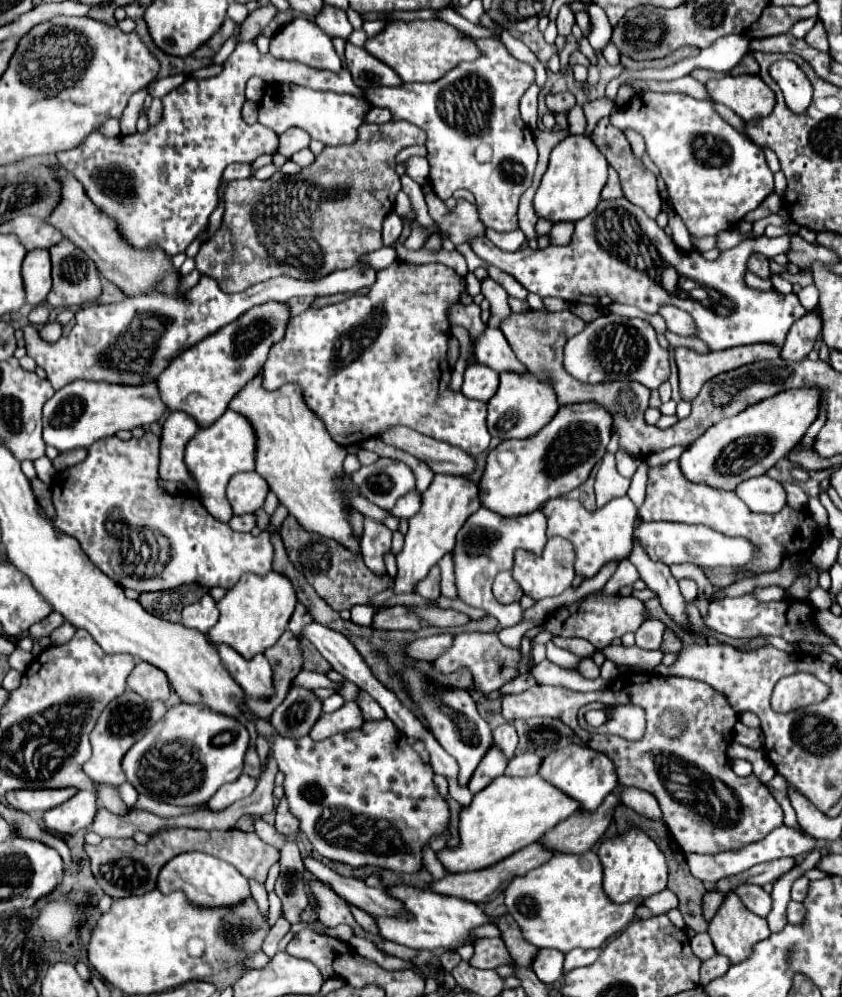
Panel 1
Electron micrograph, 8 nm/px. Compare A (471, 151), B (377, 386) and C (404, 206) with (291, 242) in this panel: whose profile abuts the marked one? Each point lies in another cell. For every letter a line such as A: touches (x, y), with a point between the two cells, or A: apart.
A: touches (415, 125)
B: touches (370, 252)
C: touches (395, 199)

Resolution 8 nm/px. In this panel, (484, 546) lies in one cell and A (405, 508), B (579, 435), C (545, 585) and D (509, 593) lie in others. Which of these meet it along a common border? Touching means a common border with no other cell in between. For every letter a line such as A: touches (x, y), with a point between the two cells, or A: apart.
A: apart
B: touches (509, 516)
C: touches (528, 552)
D: touches (494, 595)

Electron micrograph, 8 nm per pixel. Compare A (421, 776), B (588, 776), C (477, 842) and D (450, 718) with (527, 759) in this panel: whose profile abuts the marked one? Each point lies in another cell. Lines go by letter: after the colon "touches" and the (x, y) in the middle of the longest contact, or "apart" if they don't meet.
A: apart
B: touches (540, 765)
C: touches (520, 776)
D: apart

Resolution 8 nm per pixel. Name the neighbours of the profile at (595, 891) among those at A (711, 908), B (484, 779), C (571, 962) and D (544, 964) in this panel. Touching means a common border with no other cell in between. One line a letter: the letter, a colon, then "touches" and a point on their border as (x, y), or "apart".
A: apart
B: apart
C: touches (582, 948)
D: touches (553, 949)

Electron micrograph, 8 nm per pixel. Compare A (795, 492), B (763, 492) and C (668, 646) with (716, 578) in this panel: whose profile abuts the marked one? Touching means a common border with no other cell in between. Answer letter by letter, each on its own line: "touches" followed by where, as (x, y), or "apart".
A: touches (794, 507)
B: touches (753, 510)
C: apart

